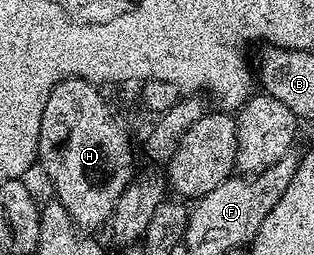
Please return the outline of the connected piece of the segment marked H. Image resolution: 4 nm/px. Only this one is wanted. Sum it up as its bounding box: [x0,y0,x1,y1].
[37,77,136,231]

